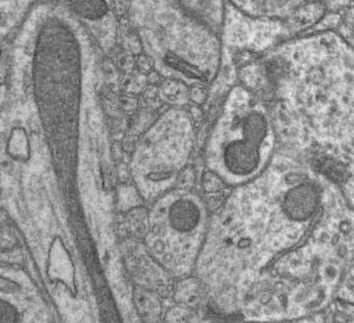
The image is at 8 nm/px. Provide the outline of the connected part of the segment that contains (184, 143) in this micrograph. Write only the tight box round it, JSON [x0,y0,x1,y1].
[127,107,197,205]

